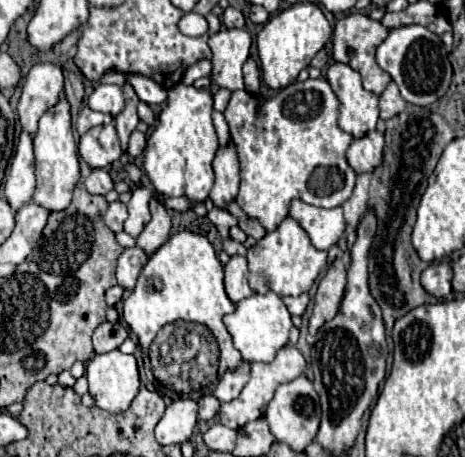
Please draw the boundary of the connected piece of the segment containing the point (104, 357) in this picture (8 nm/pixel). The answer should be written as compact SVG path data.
M112 350L106 354L96 354L86 366L86 378L90 384L90 394L96 400L96 406L108 412L124 412L140 388L138 362L134 354L122 354L120 350Z

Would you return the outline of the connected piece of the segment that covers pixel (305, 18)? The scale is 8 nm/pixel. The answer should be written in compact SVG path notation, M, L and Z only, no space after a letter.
M298 2L298 4L292 4L290 8L274 14L256 38L264 82L274 90L280 90L280 88L286 88L288 84L292 84L298 78L300 70L306 68L310 64L310 60L324 48L324 44L330 40L330 36L332 36L332 26L316 4Z

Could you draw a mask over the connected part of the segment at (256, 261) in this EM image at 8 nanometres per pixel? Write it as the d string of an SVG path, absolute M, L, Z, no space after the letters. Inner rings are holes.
M286 216L274 232L268 232L262 240L248 248L250 288L258 294L272 290L278 296L298 296L302 292L308 292L320 270L326 266L326 256L326 252L320 252L310 244L310 238L302 230L302 226L298 226L294 218Z

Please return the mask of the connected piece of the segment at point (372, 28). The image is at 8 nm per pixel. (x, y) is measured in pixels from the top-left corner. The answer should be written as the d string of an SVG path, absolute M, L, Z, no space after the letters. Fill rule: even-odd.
M352 12L348 14L346 18L338 20L336 26L334 26L334 60L338 62L344 62L344 64L350 64L354 70L360 72L362 76L362 84L366 90L374 92L374 94L382 94L384 88L392 82L390 74L386 74L378 64L376 64L376 48L380 46L380 42L388 36L388 28L384 28L378 20L372 20L368 18L366 14L360 14L360 12Z

